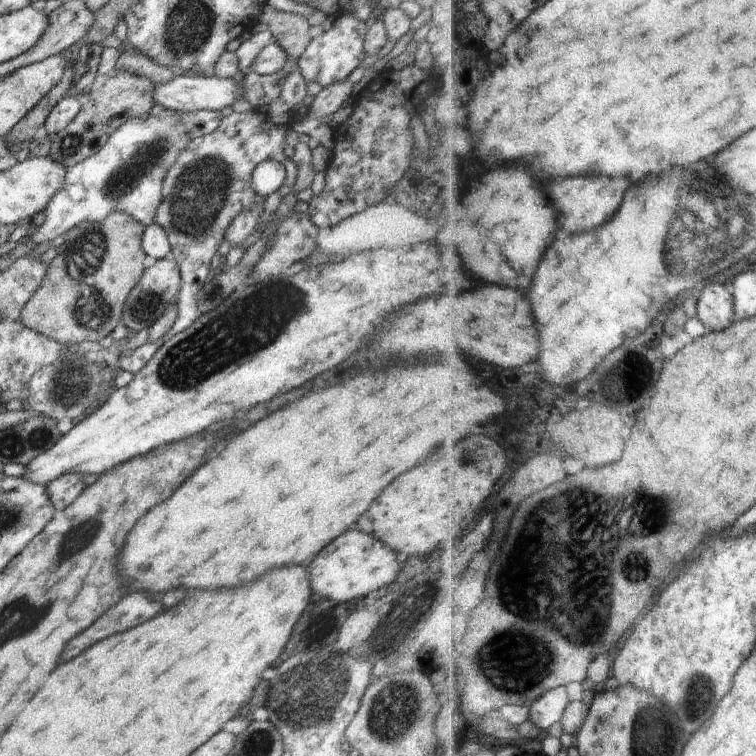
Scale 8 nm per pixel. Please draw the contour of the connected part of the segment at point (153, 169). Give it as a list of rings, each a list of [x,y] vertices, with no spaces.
[[[164,109],[157,115],[146,113],[128,119],[96,154],[68,168],[65,188],[50,199],[44,210],[44,224],[30,240],[43,249],[54,238],[63,236],[80,223],[99,223],[115,212],[127,214],[145,227],[154,223],[163,199],[162,180],[192,140],[180,118],[181,111]]]

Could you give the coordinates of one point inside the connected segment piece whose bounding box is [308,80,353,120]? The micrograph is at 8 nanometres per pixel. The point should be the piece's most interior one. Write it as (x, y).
(330, 98)

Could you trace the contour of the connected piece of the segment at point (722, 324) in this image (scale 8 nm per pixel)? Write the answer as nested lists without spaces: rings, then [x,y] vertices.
[[[708,283],[708,288],[701,294],[702,300],[698,300],[698,318],[712,330],[726,330],[728,326],[734,324],[736,318],[736,308],[733,288],[729,285],[718,283]]]

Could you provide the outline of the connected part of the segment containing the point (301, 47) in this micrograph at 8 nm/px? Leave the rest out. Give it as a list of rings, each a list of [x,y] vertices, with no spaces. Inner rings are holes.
[[[264,4],[258,22],[268,25],[268,30],[273,34],[274,42],[284,49],[288,58],[300,58],[312,40],[313,35],[308,19],[302,15],[280,12],[273,6]]]

